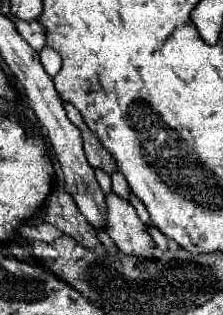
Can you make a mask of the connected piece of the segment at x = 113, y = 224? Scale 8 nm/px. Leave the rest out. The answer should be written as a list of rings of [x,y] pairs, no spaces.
[[[115,192],[105,196],[107,234],[123,254],[137,258],[155,258],[155,242],[147,234],[135,208]]]

